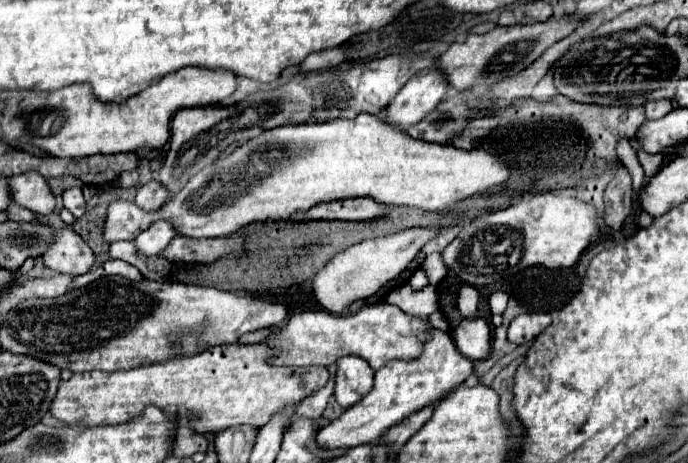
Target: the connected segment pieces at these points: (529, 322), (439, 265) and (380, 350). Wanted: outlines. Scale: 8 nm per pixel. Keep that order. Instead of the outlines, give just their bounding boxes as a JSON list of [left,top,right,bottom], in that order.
[[508,313,552,345],[422,253,448,285],[266,303,430,371]]

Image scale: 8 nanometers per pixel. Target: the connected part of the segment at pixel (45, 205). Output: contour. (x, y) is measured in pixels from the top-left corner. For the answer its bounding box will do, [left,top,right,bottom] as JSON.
[10,171,56,217]

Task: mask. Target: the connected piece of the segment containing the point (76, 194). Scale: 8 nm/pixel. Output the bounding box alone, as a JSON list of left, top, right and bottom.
[62,187,86,219]

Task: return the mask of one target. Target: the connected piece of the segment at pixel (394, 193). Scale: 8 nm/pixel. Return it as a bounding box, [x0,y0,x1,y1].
[104,113,510,243]

